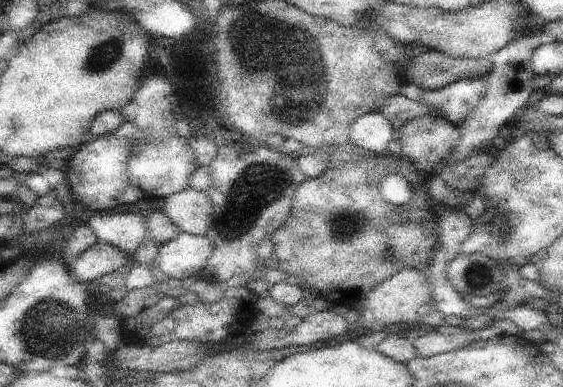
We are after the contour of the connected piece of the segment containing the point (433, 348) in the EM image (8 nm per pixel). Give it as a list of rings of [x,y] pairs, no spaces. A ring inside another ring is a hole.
[[[432,332],[413,340],[416,351],[425,358],[458,351],[458,349],[464,349],[464,347],[477,345],[479,342],[480,337],[476,333],[440,334]]]

